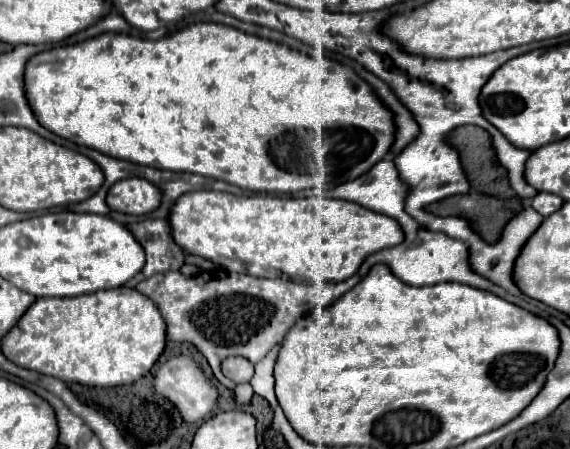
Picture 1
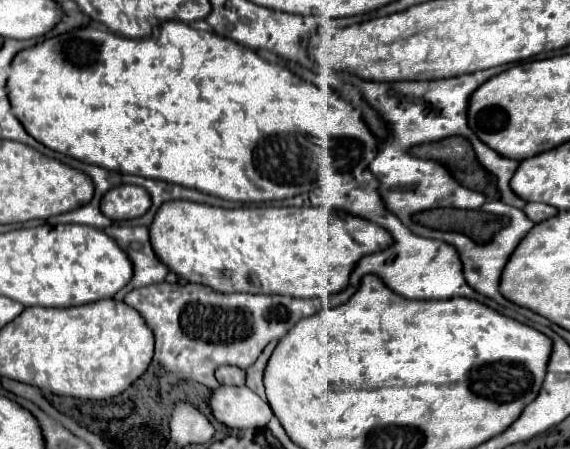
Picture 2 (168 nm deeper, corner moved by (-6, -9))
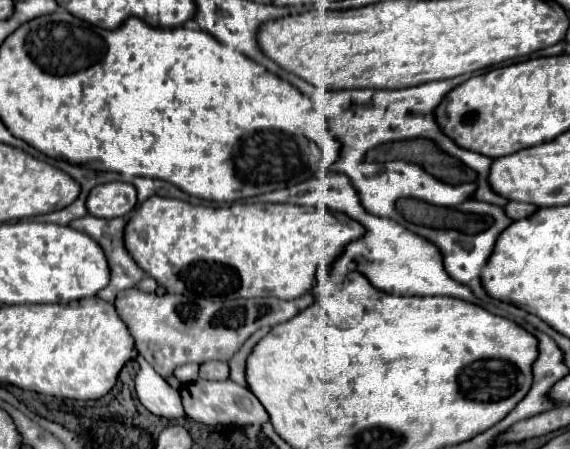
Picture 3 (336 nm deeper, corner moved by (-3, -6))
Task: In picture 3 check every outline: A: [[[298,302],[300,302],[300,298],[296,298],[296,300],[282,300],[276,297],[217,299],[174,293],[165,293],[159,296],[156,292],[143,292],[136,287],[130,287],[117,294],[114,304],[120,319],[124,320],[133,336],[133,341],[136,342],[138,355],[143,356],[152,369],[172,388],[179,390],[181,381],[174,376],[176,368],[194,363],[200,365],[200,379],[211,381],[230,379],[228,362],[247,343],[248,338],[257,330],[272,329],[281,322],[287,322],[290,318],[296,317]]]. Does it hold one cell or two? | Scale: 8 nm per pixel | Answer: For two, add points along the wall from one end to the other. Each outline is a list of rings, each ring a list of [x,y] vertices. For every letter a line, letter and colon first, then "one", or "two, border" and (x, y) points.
A: two, border (227, 363), (221, 360), (208, 360), (200, 365)

